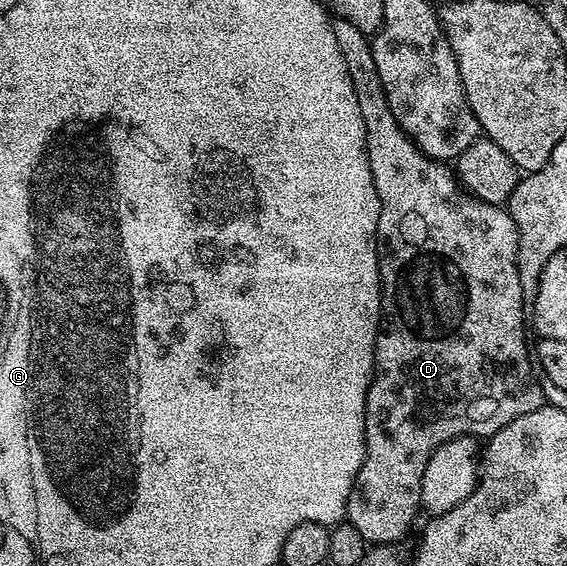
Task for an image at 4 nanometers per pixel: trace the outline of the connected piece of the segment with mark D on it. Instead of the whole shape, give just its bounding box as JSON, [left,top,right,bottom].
[333,18,546,545]

